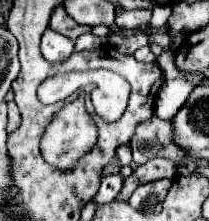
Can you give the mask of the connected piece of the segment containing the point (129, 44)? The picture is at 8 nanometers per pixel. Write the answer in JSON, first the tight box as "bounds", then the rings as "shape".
{"bounds":[108,28,163,57],"shape":[[[111,28],[108,43],[109,45],[115,45],[117,51],[123,51],[125,55],[133,55],[133,53],[135,53],[137,49],[141,49],[143,45],[147,45],[156,57],[159,57],[163,51],[159,46],[153,45],[153,43],[149,41],[149,31],[143,31],[143,29],[119,33],[117,29]]]}

